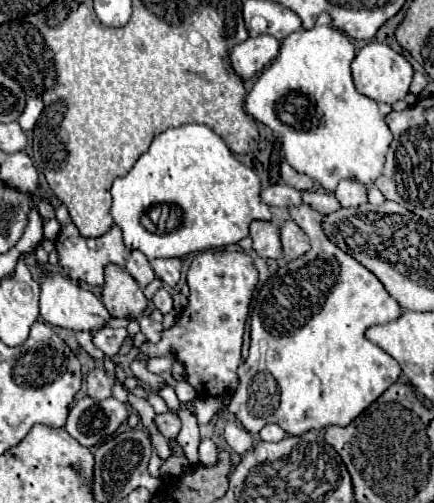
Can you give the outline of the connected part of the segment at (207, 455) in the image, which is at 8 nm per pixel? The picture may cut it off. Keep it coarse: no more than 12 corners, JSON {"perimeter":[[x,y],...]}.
{"perimeter":[[201,439],[199,461],[213,465],[217,461],[217,445],[213,439]]}

